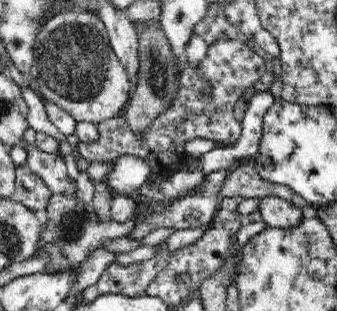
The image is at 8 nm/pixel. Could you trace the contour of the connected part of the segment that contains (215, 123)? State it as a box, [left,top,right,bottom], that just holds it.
[74,39,265,182]

